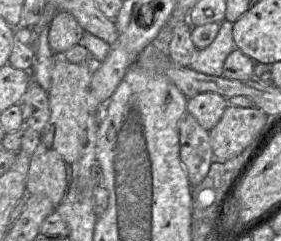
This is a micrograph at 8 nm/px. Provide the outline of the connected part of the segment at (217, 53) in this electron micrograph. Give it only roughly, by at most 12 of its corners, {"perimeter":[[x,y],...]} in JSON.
{"perimeter":[[224,20],[214,41],[197,50],[189,68],[222,76],[237,47],[233,22]]}

